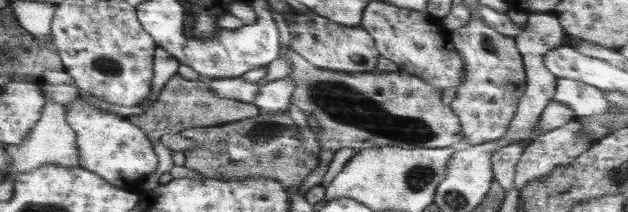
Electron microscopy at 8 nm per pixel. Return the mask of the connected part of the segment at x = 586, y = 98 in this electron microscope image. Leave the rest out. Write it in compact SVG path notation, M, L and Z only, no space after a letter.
M565 78L557 79L553 100L569 106L575 116L600 115L611 108L611 104L605 97L605 91L577 80Z

